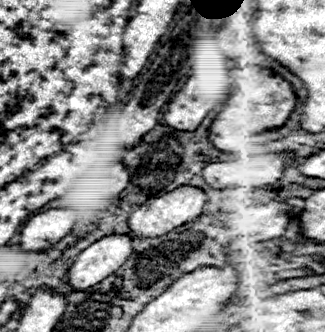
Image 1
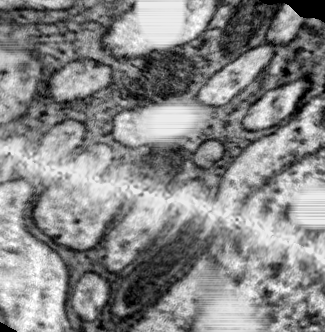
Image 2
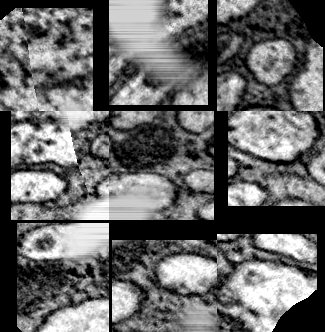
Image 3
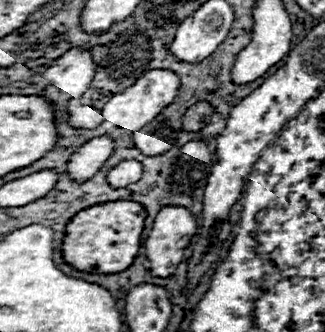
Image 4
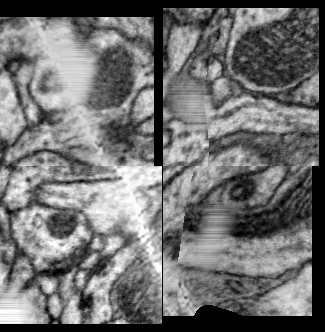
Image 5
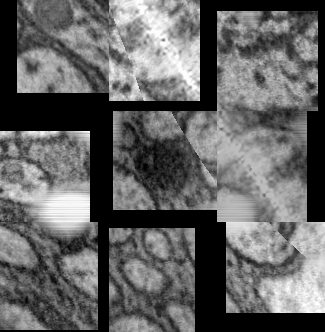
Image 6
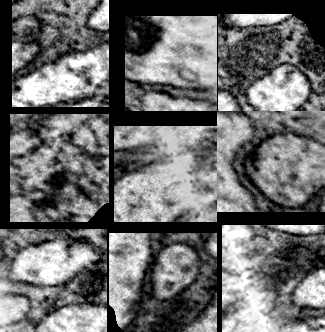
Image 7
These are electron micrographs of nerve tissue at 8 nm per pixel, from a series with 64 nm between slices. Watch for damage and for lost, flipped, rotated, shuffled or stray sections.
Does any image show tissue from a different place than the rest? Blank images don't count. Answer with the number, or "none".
5

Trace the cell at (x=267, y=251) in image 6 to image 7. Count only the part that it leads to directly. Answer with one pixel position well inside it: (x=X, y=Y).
(x=288, y=169)

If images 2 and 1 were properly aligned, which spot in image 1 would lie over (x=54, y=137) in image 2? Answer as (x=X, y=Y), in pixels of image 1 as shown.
(x=262, y=181)

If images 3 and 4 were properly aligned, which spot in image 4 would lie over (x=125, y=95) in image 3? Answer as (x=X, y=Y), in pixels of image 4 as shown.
(x=230, y=197)

